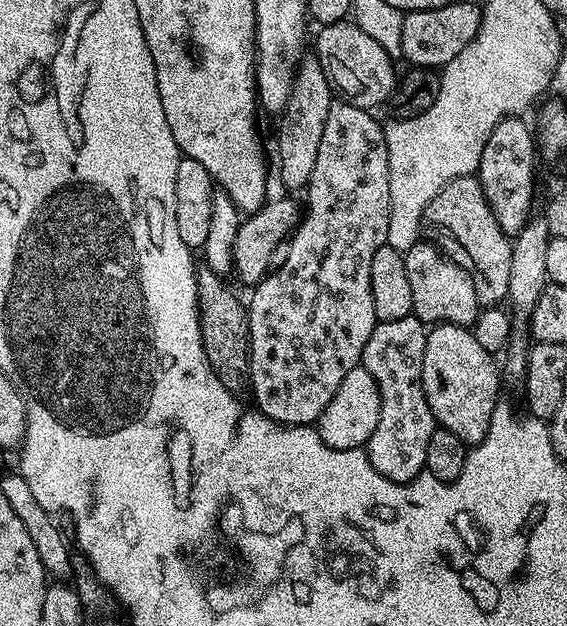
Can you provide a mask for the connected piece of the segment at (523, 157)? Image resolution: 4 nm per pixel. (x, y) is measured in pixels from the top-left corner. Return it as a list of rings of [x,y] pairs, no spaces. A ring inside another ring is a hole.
[[[523,115],[508,116],[494,130],[490,130],[490,138],[486,138],[486,146],[482,146],[481,158],[484,159],[484,176],[479,179],[482,190],[486,194],[486,202],[502,230],[515,234],[526,226],[533,215],[532,199],[536,196],[536,160],[538,161],[538,144],[534,139],[533,129],[524,121]]]

